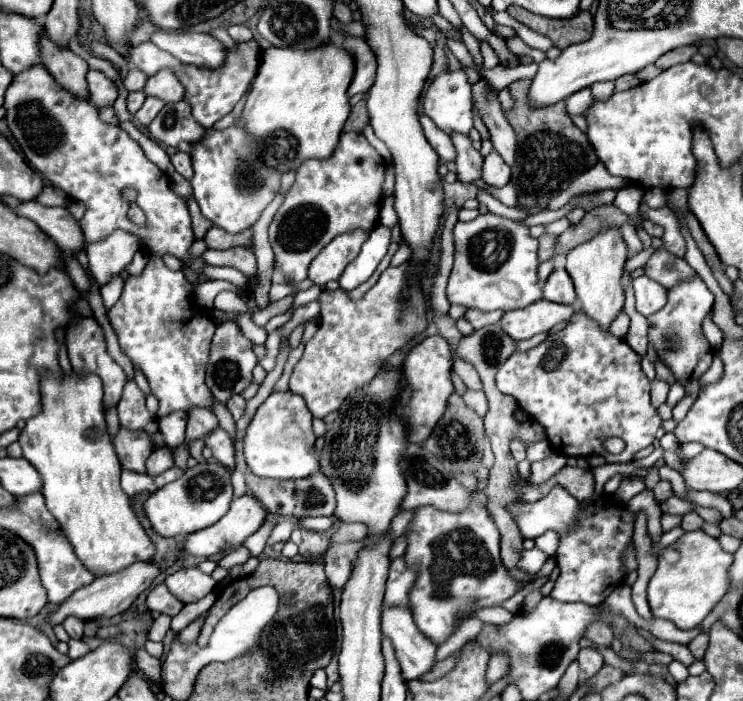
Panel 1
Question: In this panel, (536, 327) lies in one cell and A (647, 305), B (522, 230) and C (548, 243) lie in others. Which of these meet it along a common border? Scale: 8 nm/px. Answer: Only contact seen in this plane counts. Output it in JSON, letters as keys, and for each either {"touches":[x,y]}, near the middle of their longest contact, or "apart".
{"A":"apart","B":{"touches":[523,307]},"C":"apart"}

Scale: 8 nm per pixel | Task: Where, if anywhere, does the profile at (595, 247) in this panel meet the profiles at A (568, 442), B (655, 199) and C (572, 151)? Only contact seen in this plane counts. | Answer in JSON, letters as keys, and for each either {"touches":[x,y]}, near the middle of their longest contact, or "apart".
{"A":{"touches":[592,319]},"B":"apart","C":"apart"}

